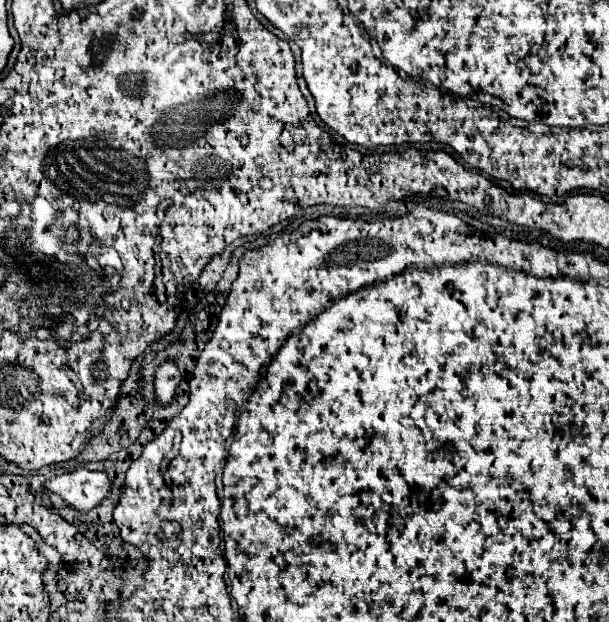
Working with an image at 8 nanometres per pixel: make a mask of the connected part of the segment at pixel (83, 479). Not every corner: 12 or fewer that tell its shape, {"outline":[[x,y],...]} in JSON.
{"outline":[[75,470],[45,488],[87,514],[109,496],[105,472]]}

